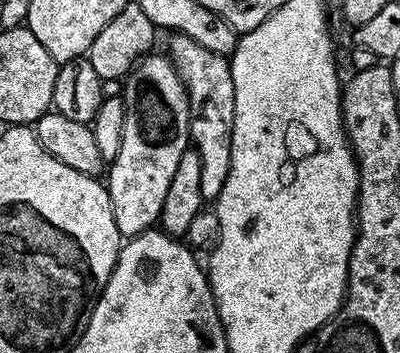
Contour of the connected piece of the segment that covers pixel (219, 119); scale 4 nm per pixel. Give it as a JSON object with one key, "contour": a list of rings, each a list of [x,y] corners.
{"contour":[[[181,33],[169,36],[166,56],[178,71],[182,83],[188,92],[188,110],[190,111],[190,123],[188,135],[191,148],[198,151],[198,159],[202,161],[202,195],[205,202],[215,202],[216,197],[222,191],[226,183],[226,175],[230,175],[230,151],[232,150],[232,128],[234,127],[234,79],[232,78],[232,66],[229,58],[222,55],[214,55],[206,47],[194,43]]]}

